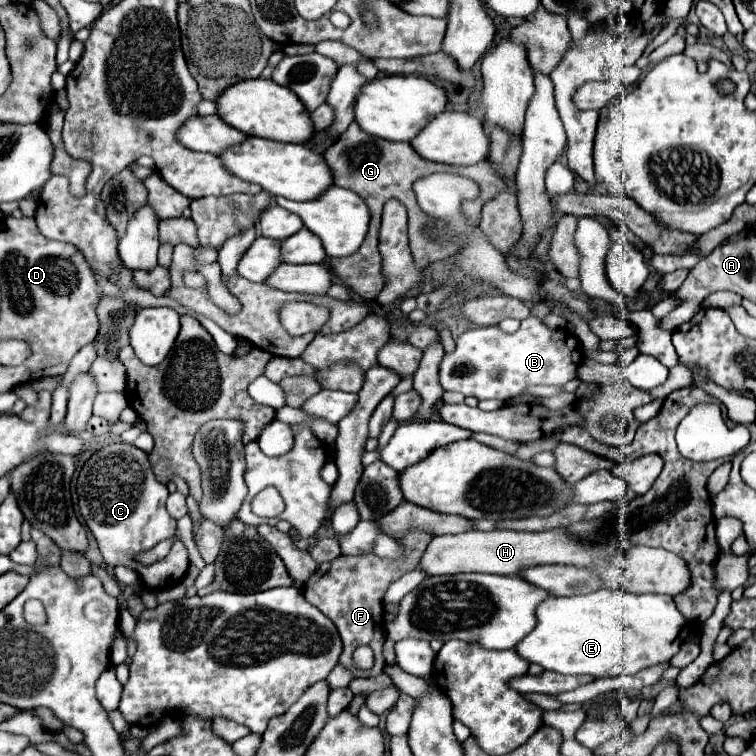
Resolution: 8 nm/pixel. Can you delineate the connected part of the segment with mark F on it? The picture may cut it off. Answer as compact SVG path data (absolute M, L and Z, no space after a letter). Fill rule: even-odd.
M408 532L408 536L404 536L400 542L406 548L406 556L390 562L390 560L380 560L374 554L368 556L338 556L336 560L330 562L330 568L326 572L326 564L320 564L318 570L310 576L310 580L304 586L304 598L316 606L324 616L328 616L336 628L338 634L344 642L344 650L340 654L340 664L352 672L354 678L374 678L378 674L384 672L386 660L382 656L382 644L384 644L384 632L380 630L384 624L384 604L382 598L388 590L388 586L398 580L400 576L404 576L406 572L414 570L416 564L420 562L424 548L428 546L428 540L432 540L432 536L428 536L428 532ZM360 644L368 644L374 650L374 658L376 664L372 670L358 670L352 664L352 652L356 650L356 646Z

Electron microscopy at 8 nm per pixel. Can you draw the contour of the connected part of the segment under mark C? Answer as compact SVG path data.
M116 442L100 448L82 466L78 474L76 492L80 514L90 532L94 534L108 566L114 568L122 564L136 570L142 582L152 590L156 586L180 582L180 578L188 570L188 554L180 540L176 540L170 554L156 564L144 566L134 560L136 554L150 550L164 538L172 538L176 534L176 520L172 520L164 508L168 488L156 480L148 454L144 450L126 442Z

